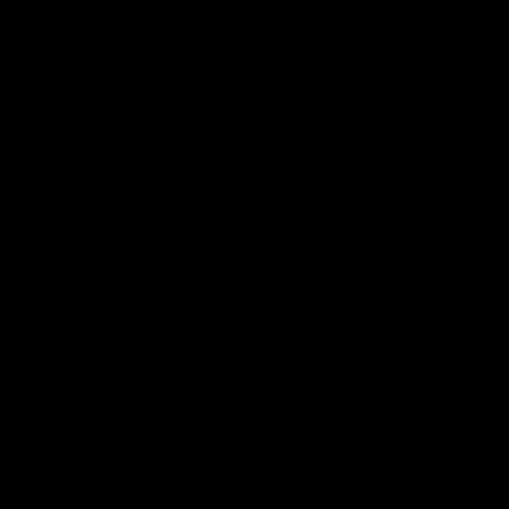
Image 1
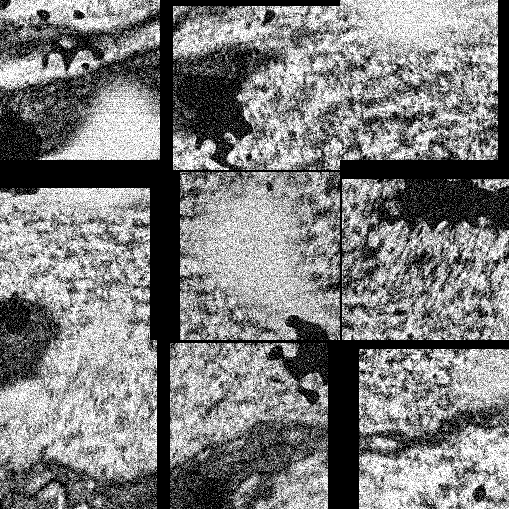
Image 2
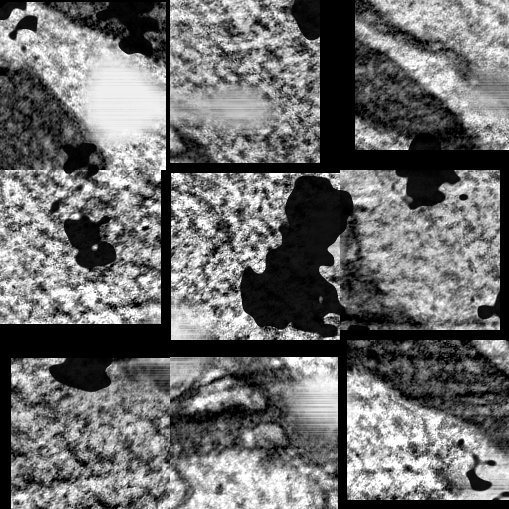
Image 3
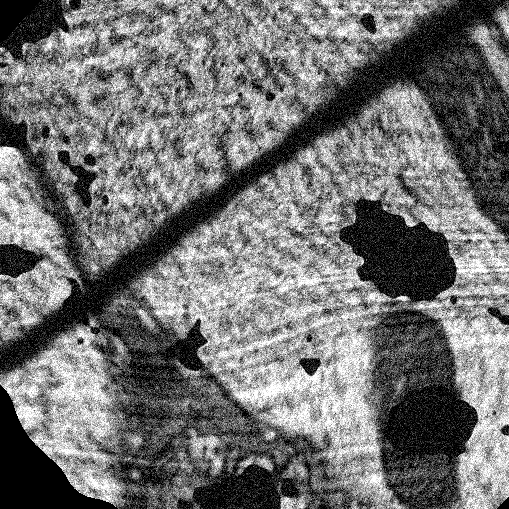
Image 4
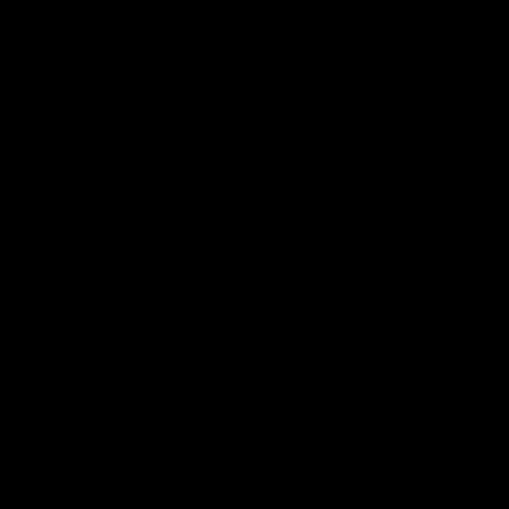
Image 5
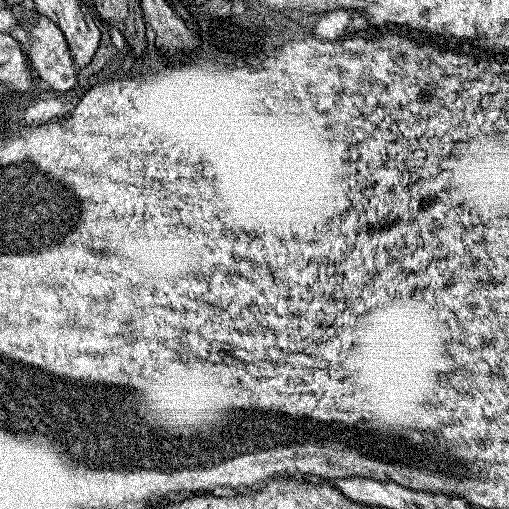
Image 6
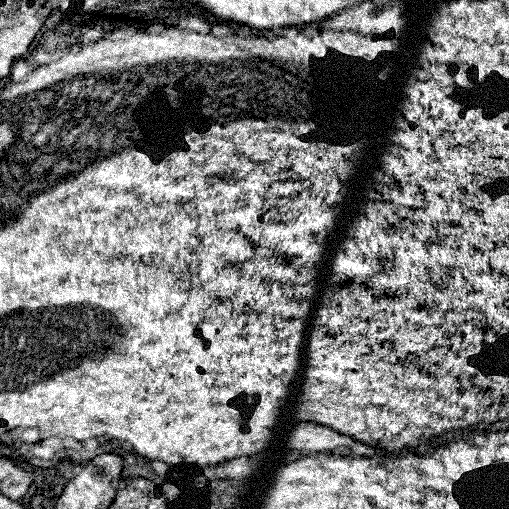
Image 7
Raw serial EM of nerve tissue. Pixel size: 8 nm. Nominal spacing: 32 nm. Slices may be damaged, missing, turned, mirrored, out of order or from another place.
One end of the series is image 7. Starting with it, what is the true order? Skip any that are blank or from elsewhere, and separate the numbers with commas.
7, 4, 2, 3, 6

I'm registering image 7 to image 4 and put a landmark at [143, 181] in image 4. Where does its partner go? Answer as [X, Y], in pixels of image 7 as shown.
[439, 346]

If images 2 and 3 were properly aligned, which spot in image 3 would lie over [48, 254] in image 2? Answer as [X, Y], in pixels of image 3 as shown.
[157, 138]

